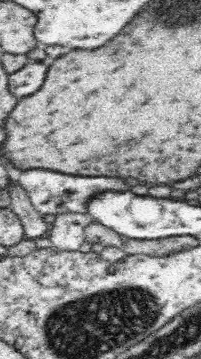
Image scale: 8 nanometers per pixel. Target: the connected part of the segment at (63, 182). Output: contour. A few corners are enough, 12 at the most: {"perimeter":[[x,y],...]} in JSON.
{"perimeter":[[42,169],[17,181],[39,213],[87,214],[93,197],[126,192],[119,177]]}

